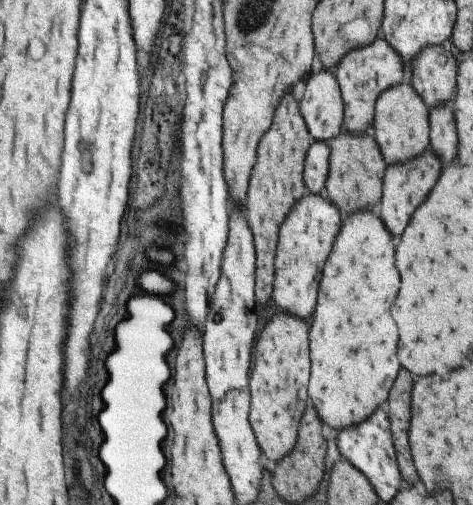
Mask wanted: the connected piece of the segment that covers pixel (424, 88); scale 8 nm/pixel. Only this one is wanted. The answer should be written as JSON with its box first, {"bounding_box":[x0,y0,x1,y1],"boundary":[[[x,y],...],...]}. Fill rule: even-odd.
{"bounding_box":[409,45,457,111],"boundary":[[[447,45],[422,50],[410,66],[409,81],[428,111],[447,103],[457,82],[457,66]]]}

